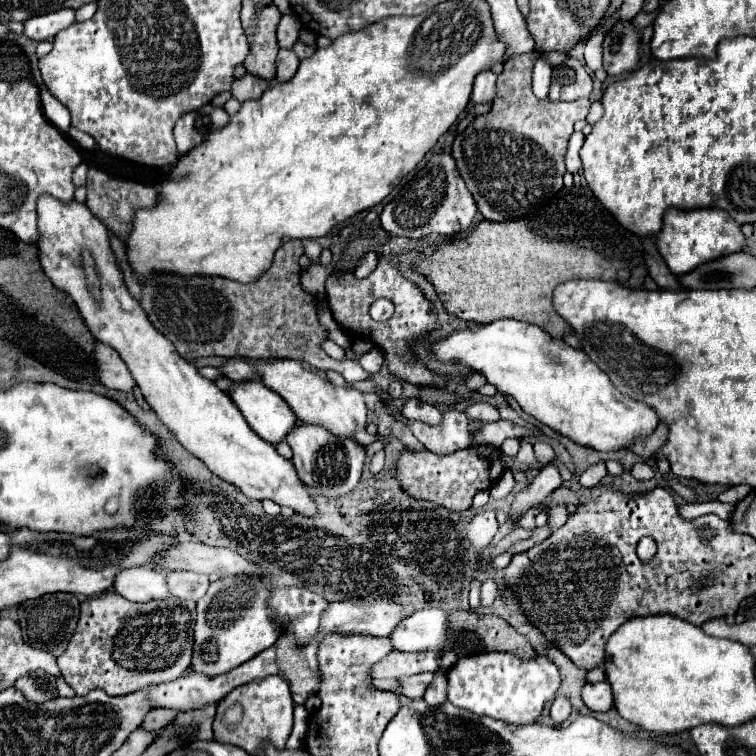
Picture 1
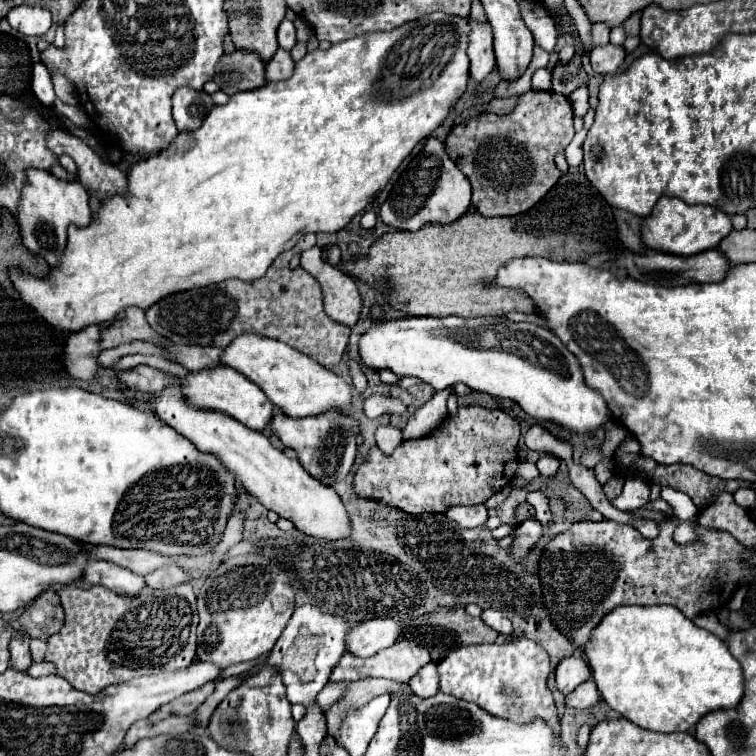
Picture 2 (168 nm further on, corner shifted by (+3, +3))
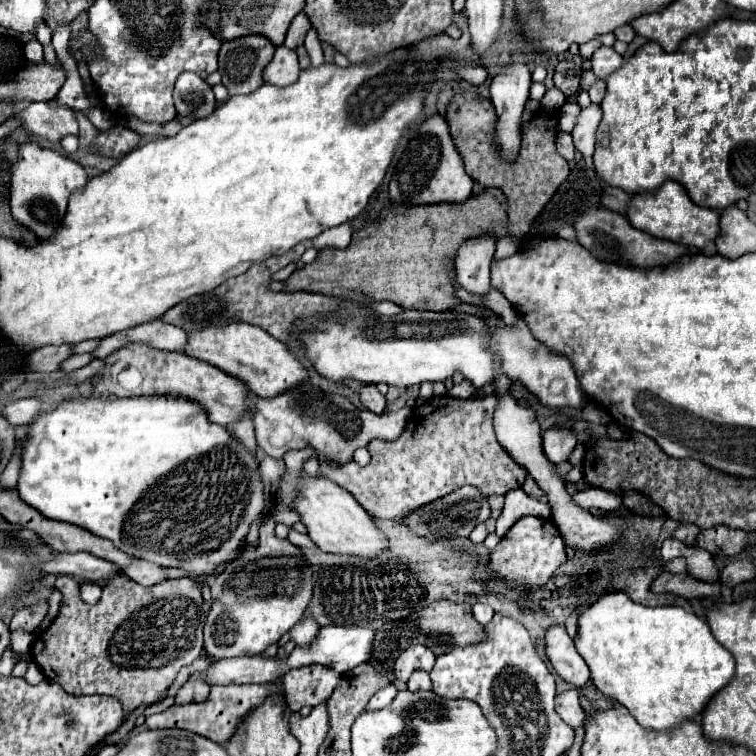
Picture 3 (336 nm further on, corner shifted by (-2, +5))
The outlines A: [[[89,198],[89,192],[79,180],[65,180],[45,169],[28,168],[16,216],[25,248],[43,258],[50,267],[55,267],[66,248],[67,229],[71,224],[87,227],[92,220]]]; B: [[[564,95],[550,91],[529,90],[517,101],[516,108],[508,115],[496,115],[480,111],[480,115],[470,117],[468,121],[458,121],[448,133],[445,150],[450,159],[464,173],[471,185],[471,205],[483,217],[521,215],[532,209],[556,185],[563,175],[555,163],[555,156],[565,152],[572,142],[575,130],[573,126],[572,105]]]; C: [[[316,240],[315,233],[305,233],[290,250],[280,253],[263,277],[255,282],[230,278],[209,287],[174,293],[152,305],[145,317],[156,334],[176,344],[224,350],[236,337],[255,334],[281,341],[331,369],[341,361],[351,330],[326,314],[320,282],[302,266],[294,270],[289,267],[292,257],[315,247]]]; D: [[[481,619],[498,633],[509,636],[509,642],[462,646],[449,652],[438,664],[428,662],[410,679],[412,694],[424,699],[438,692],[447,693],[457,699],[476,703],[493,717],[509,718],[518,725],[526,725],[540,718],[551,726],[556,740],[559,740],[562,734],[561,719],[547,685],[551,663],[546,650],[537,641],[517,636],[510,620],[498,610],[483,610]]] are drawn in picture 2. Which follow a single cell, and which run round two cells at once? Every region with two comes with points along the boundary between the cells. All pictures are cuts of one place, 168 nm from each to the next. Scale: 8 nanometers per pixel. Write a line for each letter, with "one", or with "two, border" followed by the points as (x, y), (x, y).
A: one
B: one
C: one
D: two, border (436, 664), (438, 678), (439, 691)

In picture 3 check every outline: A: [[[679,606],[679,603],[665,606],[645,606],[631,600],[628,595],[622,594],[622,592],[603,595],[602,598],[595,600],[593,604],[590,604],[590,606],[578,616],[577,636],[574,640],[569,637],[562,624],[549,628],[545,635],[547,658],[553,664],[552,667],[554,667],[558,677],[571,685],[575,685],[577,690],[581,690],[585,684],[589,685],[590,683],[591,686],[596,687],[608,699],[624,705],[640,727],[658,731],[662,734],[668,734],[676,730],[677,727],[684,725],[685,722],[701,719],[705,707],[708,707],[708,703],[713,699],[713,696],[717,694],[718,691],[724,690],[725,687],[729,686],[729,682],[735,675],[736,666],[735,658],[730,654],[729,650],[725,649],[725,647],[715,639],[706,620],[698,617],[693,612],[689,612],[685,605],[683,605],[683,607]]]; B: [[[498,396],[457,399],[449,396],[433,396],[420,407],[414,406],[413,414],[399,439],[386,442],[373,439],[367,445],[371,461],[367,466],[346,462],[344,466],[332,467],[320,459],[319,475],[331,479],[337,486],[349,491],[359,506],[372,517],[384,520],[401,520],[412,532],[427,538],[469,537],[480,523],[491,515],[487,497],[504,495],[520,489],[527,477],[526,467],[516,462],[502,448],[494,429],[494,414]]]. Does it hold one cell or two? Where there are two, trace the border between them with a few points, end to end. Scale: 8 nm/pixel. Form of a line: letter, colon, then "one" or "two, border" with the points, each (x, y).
A: two, border (574, 640), (574, 647), (588, 666), (590, 683)
B: two, border (486, 498), (474, 486), (465, 484), (400, 519)

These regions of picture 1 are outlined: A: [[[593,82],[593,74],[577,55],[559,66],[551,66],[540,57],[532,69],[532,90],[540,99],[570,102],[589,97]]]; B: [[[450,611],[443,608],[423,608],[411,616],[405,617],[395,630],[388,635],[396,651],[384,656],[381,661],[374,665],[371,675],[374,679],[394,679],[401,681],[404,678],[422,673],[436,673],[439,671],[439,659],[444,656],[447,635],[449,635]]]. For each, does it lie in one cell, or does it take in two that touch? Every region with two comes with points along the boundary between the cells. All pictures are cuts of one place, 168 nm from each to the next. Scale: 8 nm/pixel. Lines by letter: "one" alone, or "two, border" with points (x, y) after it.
A: two, border (552, 66), (549, 87), (546, 93), (547, 97)
B: two, border (396, 651), (431, 650), (438, 659)

